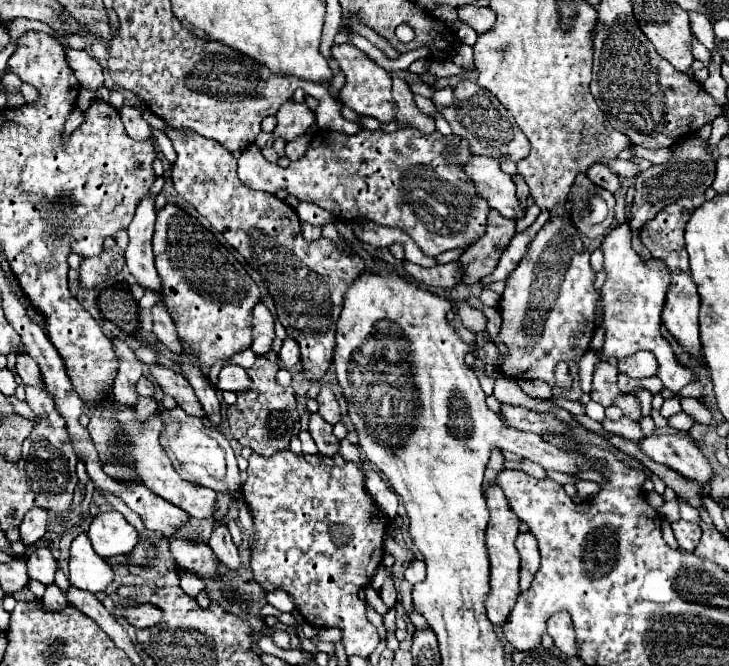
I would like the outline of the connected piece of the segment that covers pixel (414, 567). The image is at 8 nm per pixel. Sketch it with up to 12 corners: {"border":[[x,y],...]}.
{"border":[[412,561],[404,579],[412,585],[424,579],[424,561]]}

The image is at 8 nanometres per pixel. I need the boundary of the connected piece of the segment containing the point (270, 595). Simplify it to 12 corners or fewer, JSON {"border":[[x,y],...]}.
{"border":[[282,589],[268,591],[266,599],[280,613],[294,611],[294,599]]}

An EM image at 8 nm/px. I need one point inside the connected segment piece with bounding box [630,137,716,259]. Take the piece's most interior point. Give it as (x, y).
(691, 170)

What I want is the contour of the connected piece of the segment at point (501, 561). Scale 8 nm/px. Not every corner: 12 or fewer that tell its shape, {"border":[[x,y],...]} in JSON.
{"border":[[488,487],[488,619],[502,629],[520,595],[520,519]]}

